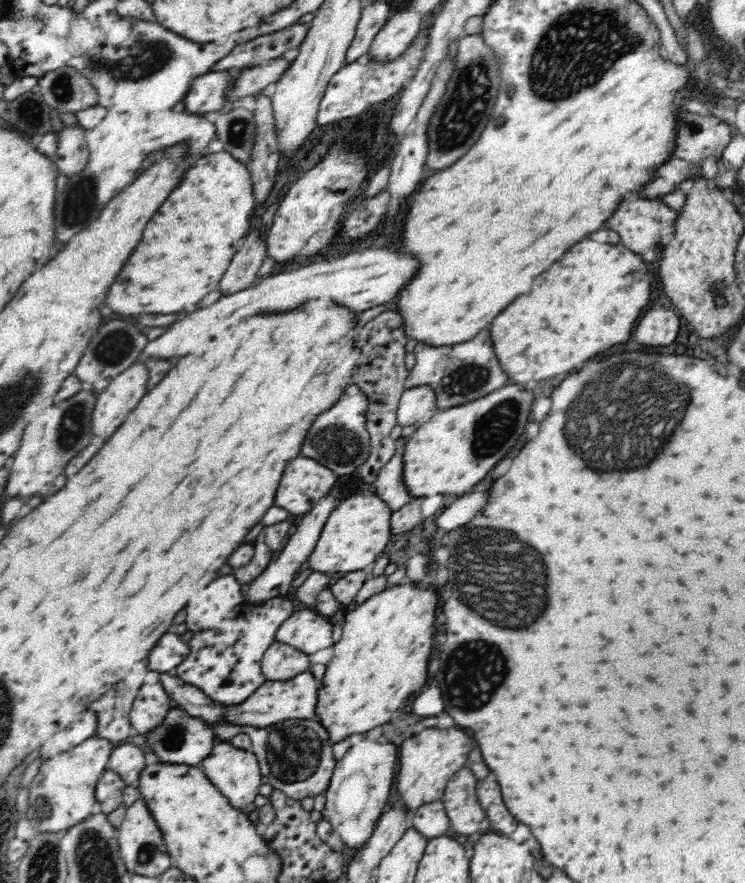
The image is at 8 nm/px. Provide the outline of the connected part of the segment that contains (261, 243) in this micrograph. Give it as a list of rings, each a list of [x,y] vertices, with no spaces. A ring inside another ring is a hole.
[[[254,228],[244,238],[242,248],[232,258],[232,264],[220,282],[222,294],[232,294],[238,290],[248,289],[259,280],[258,270],[260,270],[264,258],[267,258],[267,245],[265,236],[258,230],[260,228]]]

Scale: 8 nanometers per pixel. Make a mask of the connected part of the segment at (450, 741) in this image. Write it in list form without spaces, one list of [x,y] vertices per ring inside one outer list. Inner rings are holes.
[[[428,728],[422,734],[408,738],[400,746],[400,770],[396,790],[402,796],[401,805],[411,814],[423,804],[428,804],[443,798],[444,790],[452,776],[459,772],[468,760],[468,752],[474,748],[472,732],[462,728]]]

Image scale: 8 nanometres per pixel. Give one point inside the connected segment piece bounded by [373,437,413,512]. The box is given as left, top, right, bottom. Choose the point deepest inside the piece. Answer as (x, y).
(390, 487)

